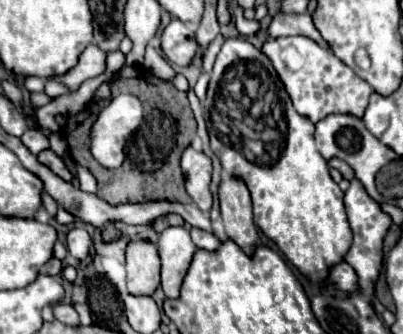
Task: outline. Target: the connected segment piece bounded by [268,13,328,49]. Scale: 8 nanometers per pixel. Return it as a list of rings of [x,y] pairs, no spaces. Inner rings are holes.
[[[276,15],[268,27],[270,37],[292,37],[292,35],[302,35],[318,45],[328,49],[328,43],[322,39],[320,31],[314,27],[314,21],[310,15]]]

